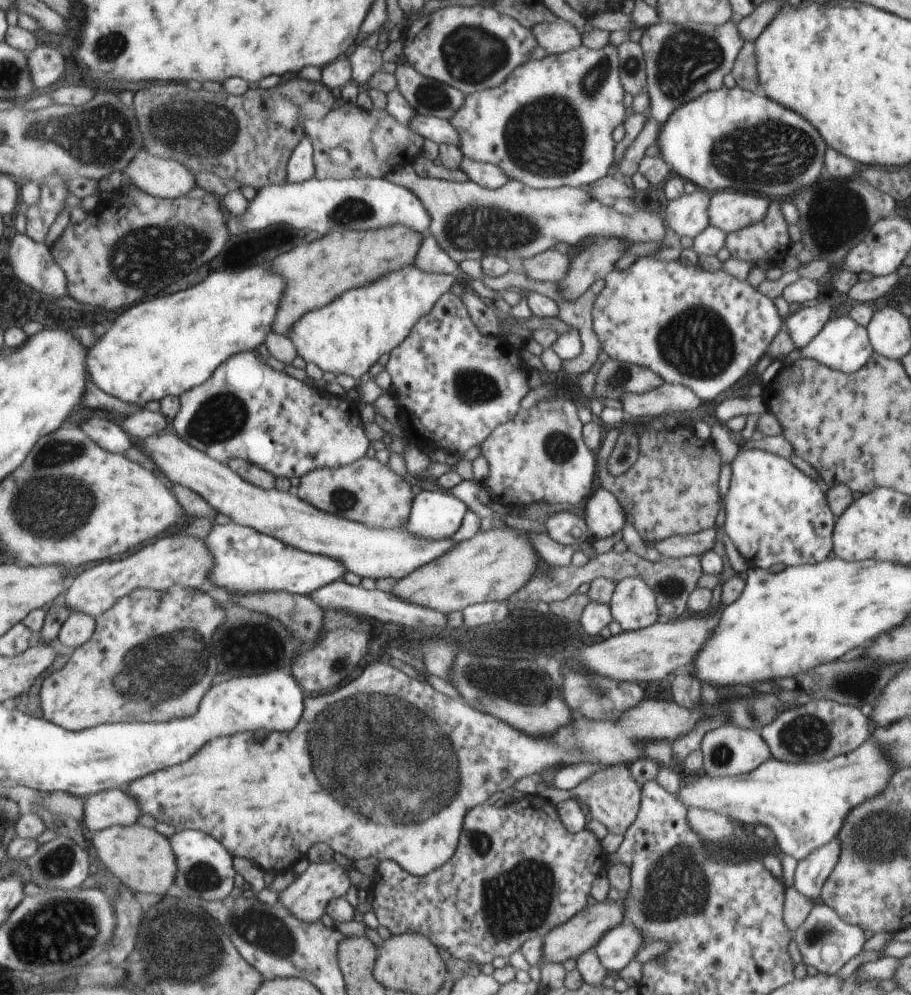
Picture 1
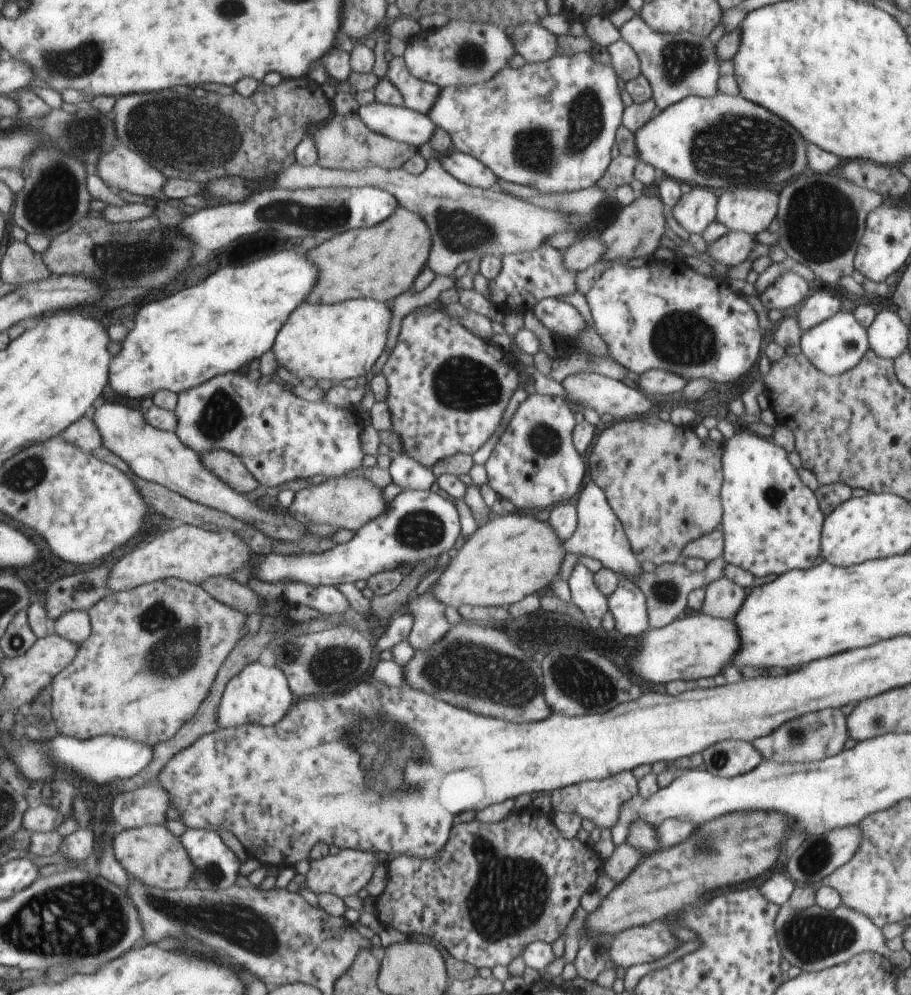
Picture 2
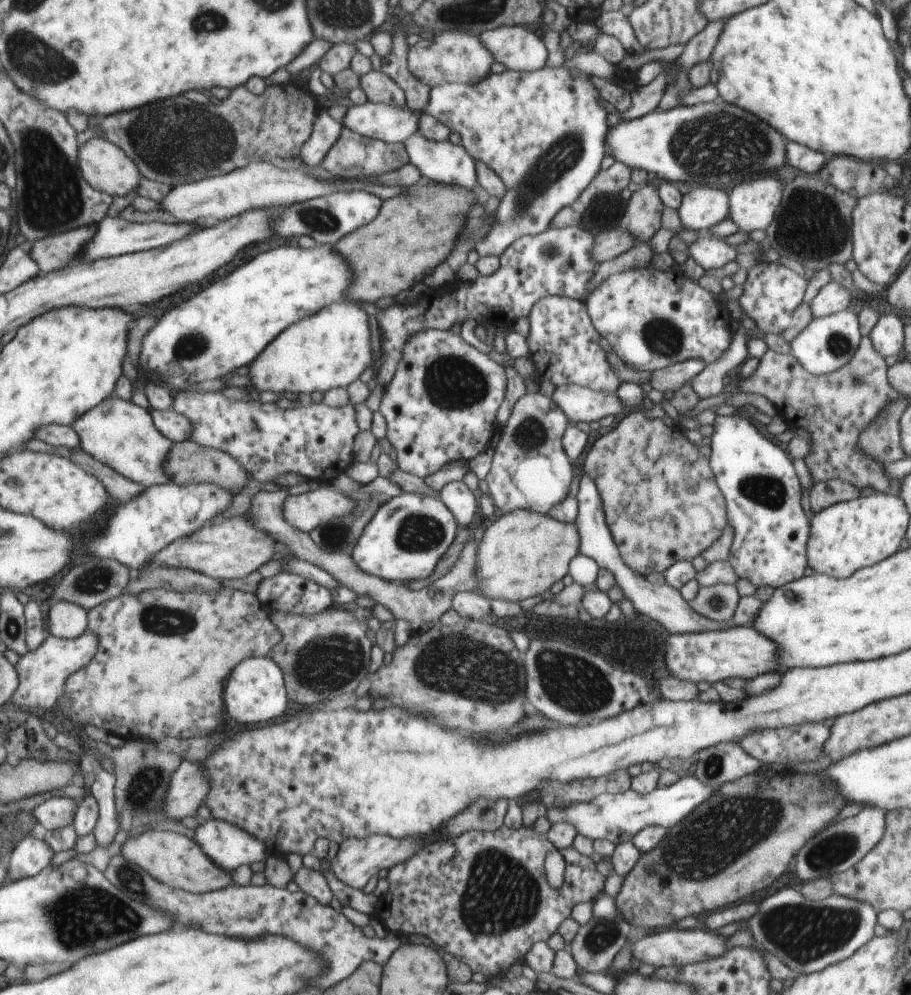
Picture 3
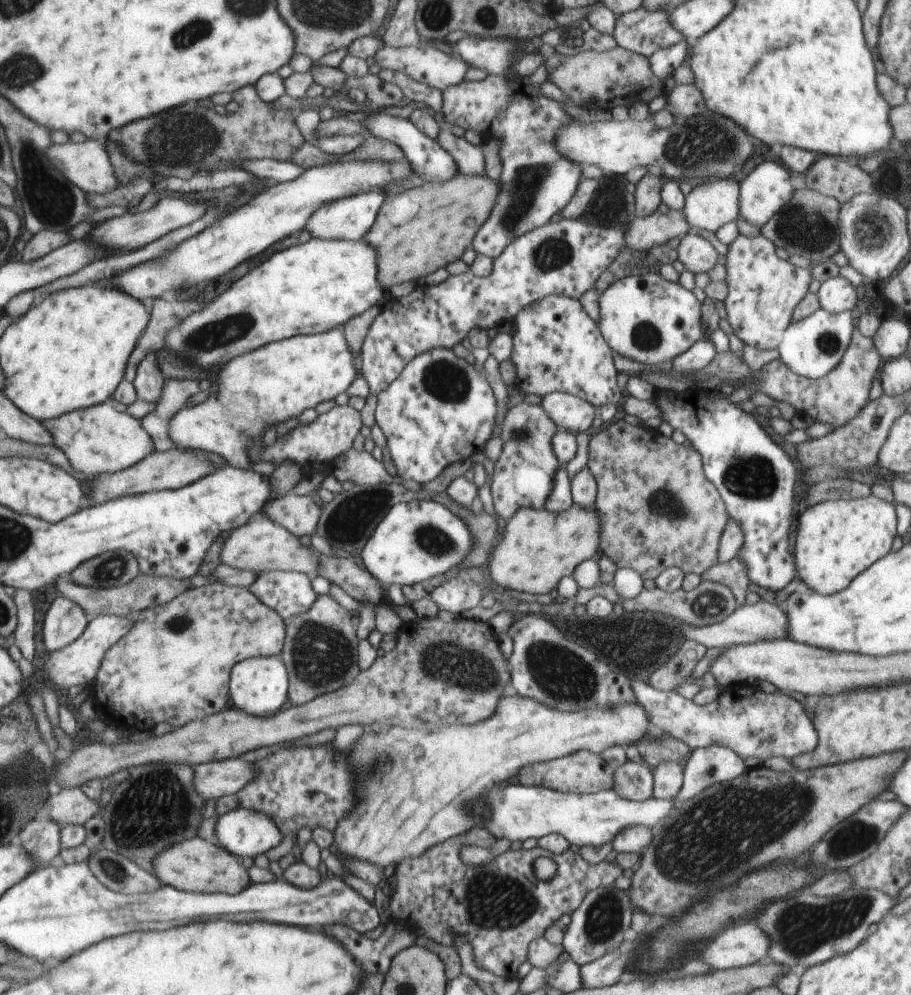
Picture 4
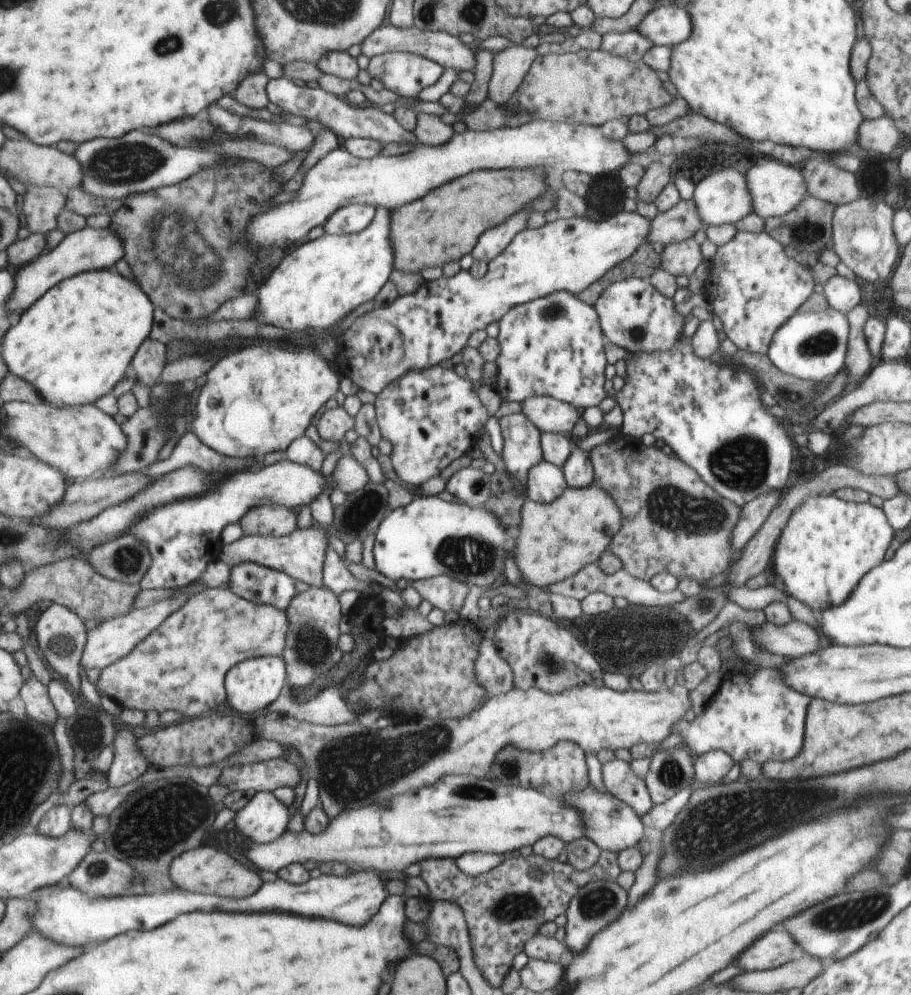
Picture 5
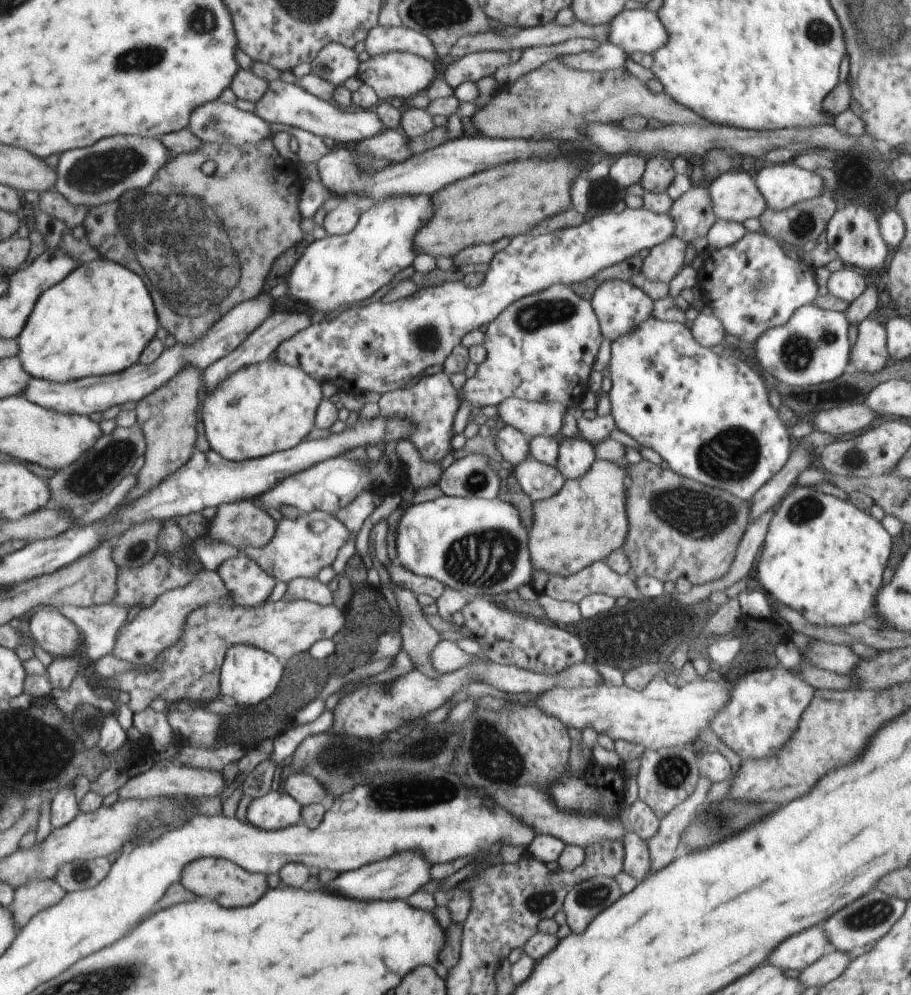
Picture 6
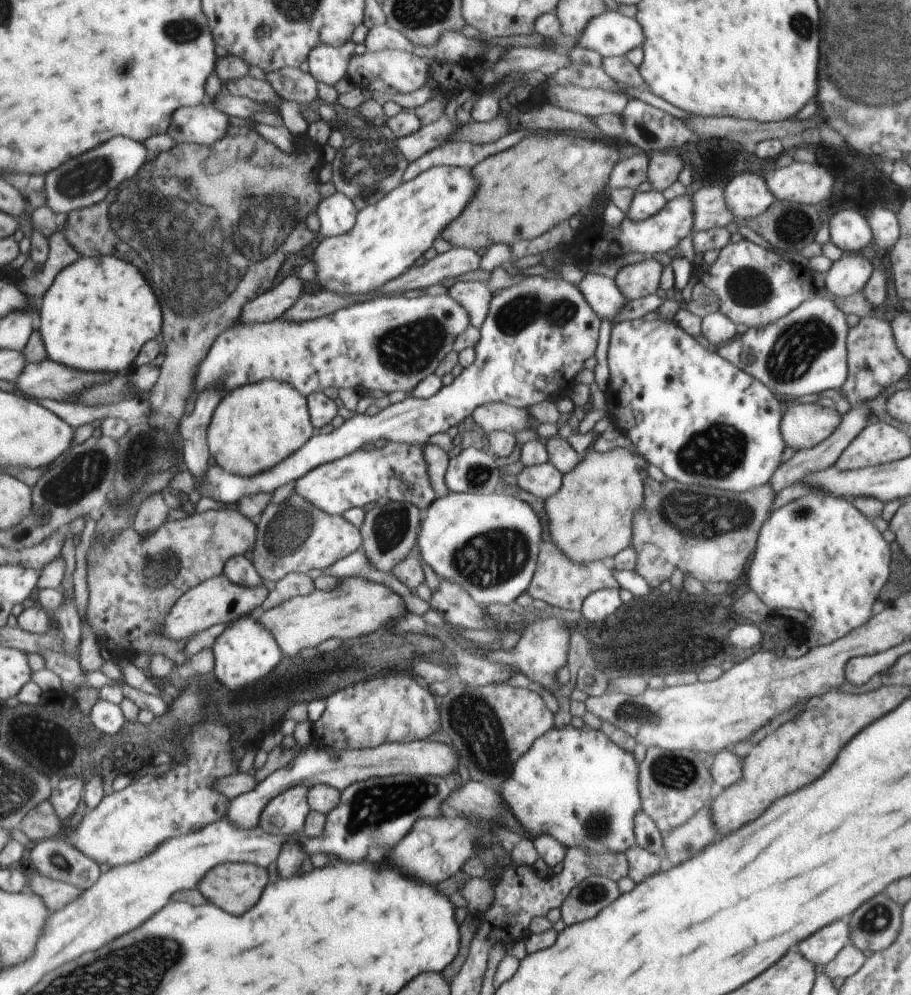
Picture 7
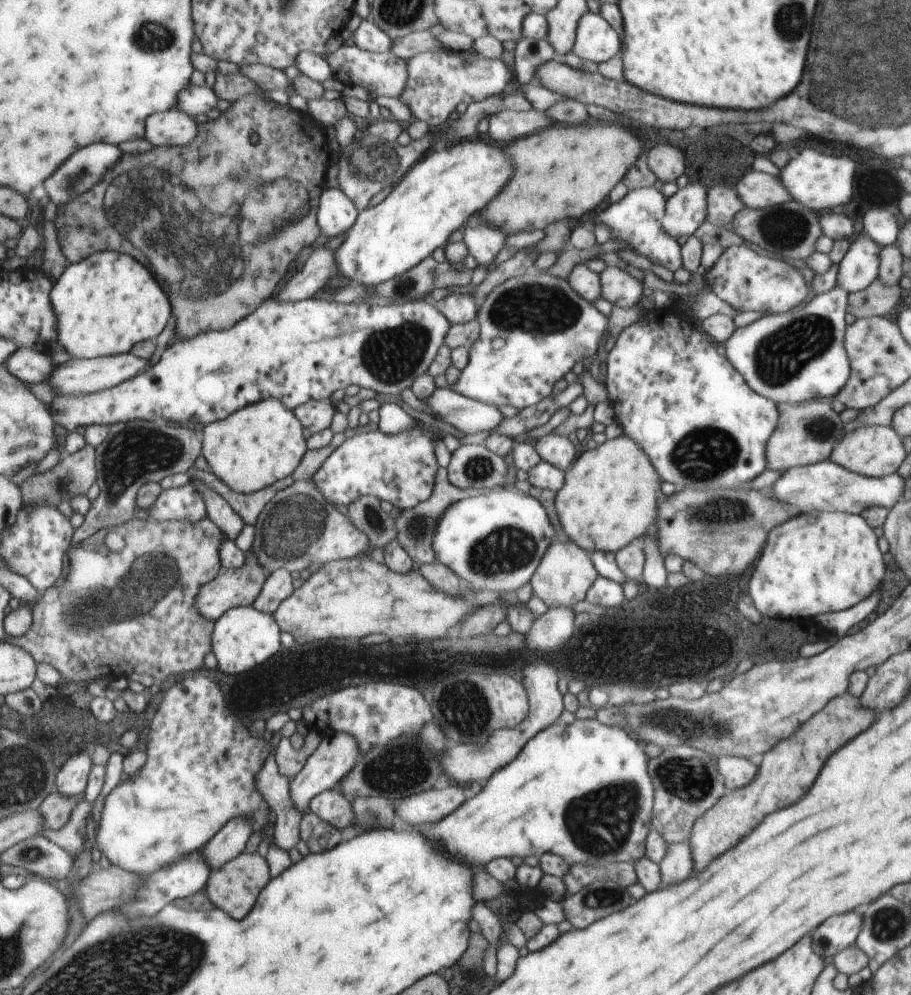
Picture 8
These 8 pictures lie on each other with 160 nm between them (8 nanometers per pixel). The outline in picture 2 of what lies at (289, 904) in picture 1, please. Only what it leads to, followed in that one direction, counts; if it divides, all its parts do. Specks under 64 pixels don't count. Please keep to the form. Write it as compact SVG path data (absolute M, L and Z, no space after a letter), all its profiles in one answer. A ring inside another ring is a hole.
M340 849L338 854L328 855L321 859L310 861L310 869L307 874L300 878L303 882L318 895L320 893L330 893L344 897L357 894L364 888L374 874L374 870L379 865L377 852L366 852L356 849Z

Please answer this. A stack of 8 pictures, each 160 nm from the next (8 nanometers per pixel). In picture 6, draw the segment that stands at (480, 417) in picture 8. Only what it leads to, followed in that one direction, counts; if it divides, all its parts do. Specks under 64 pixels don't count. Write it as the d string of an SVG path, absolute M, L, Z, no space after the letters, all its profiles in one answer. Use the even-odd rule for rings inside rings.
M508 397L497 405L497 416L504 425L516 427L527 439L558 437L566 406L559 402L534 402Z

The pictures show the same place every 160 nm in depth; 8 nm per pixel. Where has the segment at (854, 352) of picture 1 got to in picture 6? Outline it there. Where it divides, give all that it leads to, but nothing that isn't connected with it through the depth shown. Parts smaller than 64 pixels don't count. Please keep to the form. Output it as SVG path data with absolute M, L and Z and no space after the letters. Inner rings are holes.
M811 303L801 306L782 326L772 327L754 342L754 354L761 370L772 374L778 383L803 387L832 382L850 368L849 320L840 311Z

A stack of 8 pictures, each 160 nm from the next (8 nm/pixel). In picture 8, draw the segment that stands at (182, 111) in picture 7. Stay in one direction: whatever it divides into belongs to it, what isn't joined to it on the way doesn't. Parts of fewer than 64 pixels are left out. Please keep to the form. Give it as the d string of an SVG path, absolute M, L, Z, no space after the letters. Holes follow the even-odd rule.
M170 109L146 117L143 138L154 148L179 147L195 140L199 132L197 124L190 115Z

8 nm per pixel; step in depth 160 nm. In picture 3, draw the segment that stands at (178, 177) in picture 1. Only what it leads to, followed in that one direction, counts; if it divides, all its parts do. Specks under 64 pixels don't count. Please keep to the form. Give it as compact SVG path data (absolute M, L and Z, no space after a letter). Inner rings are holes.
M102 136L101 138L93 137L84 145L80 145L79 148L78 168L90 186L100 192L110 194L112 197L132 197L134 195L134 191L140 186L140 180L144 176L138 170L138 166L128 158L128 154L124 154L124 150L121 150L120 146L115 146Z

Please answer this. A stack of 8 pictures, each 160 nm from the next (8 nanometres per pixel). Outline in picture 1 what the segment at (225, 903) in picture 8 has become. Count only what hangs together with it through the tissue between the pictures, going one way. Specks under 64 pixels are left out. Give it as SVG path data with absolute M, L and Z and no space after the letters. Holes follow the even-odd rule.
M140 823L123 827L116 825L105 828L93 837L100 860L115 874L118 883L128 887L130 892L148 892L148 894L167 894L168 888L175 882L177 860L170 839L158 833L154 828Z

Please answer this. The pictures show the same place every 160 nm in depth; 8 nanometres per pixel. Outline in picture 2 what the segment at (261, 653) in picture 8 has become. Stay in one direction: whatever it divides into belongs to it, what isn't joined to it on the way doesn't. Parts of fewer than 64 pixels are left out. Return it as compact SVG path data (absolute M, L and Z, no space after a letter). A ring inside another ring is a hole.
M260 662L248 663L224 689L218 709L219 728L256 723L262 726L276 725L296 702L284 671L277 665L267 667Z

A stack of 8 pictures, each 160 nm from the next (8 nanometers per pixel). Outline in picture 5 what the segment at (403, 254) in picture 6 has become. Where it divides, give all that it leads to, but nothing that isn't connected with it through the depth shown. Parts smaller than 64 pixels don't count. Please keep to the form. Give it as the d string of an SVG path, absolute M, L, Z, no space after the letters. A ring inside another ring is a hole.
M375 207L373 221L364 230L347 235L328 235L308 241L286 255L274 270L270 280L259 288L258 312L254 318L270 325L276 332L313 332L328 328L344 318L360 304L374 299L389 280L393 268L394 253L391 243L391 209Z

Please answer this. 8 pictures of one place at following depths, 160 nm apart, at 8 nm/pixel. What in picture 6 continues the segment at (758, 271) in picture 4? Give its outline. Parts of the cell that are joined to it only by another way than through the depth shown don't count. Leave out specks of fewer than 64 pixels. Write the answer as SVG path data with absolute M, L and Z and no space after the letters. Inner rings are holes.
M747 232L738 242L732 243L732 246L722 247L719 249L710 248L702 253L703 265L697 272L697 290L701 299L712 307L713 315L720 319L720 322L724 325L724 330L732 336L739 338L741 343L753 342L768 329L772 327L782 326L788 319L798 310L801 306L810 305L815 301L818 294L818 285L814 279L815 269L808 263L805 263L801 257L794 259L792 255L787 255L784 250L776 244L777 242L770 238L770 236L761 235L760 232Z

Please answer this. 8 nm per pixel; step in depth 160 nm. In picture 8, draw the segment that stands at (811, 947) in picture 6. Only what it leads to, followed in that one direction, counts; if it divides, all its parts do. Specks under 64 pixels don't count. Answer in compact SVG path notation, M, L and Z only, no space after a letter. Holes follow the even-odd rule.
M846 912L840 916L828 918L814 932L813 949L826 960L848 946L854 946L855 940L862 928L863 916L858 912Z

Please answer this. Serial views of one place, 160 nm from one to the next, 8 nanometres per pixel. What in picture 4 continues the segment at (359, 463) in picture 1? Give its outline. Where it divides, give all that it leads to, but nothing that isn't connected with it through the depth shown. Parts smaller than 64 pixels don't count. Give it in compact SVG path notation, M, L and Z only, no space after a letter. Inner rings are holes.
M293 493L268 500L263 513L294 536L306 536L316 532L321 510L311 496Z

